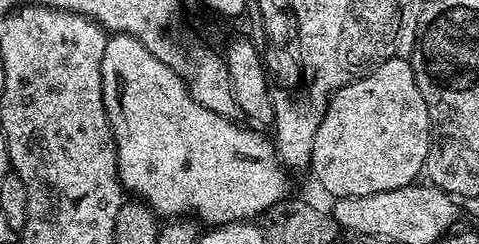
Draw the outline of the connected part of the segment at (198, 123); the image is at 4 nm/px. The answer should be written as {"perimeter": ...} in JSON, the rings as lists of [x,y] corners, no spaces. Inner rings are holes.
{"perimeter":[[[127,33],[107,36],[104,59],[100,63],[100,79],[102,80],[104,107],[108,115],[110,130],[114,133],[114,142],[118,152],[118,178],[122,181],[123,190],[127,194],[133,195],[137,200],[144,202],[149,209],[158,214],[159,218],[182,219],[187,215],[197,215],[203,222],[206,220],[205,224],[210,227],[242,223],[247,219],[257,218],[265,213],[268,207],[272,207],[287,196],[286,188],[290,185],[289,179],[286,178],[288,170],[282,164],[282,160],[278,158],[273,140],[267,134],[266,137],[262,134],[265,132],[259,131],[249,124],[229,121],[224,119],[224,115],[216,115],[216,111],[208,111],[208,107],[200,107],[200,103],[196,103],[196,99],[192,99],[192,95],[187,91],[186,82],[172,71],[172,67],[160,63],[160,59],[156,59],[156,55],[152,55],[152,51],[148,51],[148,47],[144,47],[144,43],[140,43],[136,37]]]}

